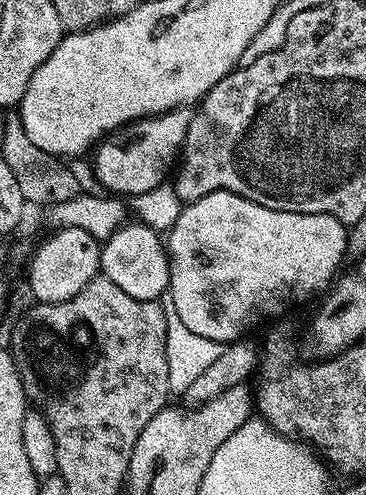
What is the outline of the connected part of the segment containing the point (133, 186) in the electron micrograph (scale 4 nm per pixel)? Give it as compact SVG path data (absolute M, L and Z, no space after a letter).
M188 107L172 108L171 111L160 112L157 116L133 120L109 133L92 153L93 172L97 175L98 182L107 188L105 190L121 198L164 185L178 159L181 144L185 141L190 115Z

